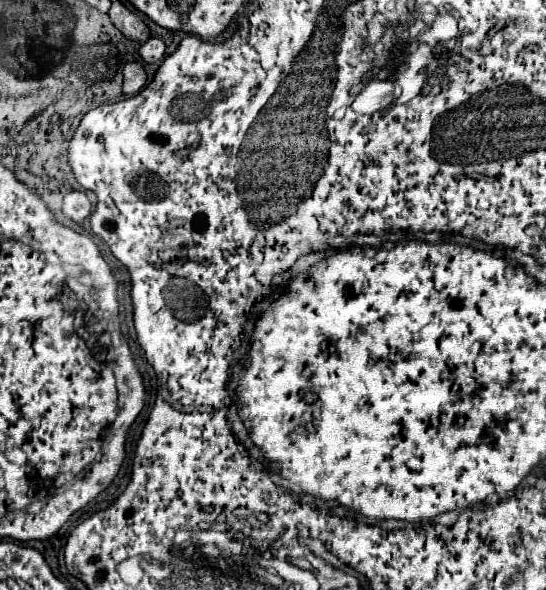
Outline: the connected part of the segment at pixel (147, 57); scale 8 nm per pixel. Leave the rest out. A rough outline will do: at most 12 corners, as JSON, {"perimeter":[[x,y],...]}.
{"perimeter":[[148,38],[140,46],[144,62],[160,62],[164,56],[164,42]]}

